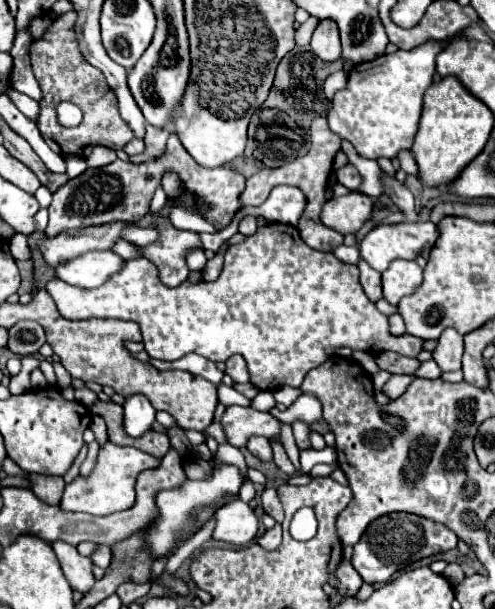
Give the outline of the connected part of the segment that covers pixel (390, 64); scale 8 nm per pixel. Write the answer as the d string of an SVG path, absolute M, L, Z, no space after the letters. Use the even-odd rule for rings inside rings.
M455 37L445 41L425 41L411 51L381 55L373 61L359 63L351 69L347 87L333 97L333 109L327 113L329 127L341 139L349 141L361 157L393 159L399 149L411 149L411 141L421 117L425 91L433 85L435 59Z

